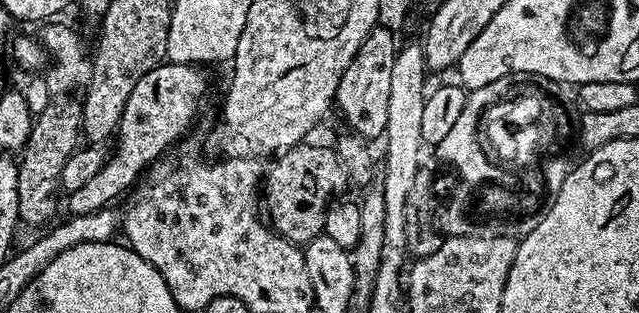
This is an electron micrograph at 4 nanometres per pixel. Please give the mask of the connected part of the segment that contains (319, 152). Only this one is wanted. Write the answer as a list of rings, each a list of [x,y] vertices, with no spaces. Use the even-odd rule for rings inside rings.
[[[300,143],[292,149],[282,150],[272,160],[276,161],[266,166],[261,186],[261,205],[271,228],[286,241],[300,247],[323,233],[328,205],[349,185],[347,171],[338,152],[332,146],[330,149],[327,145],[311,144]]]

